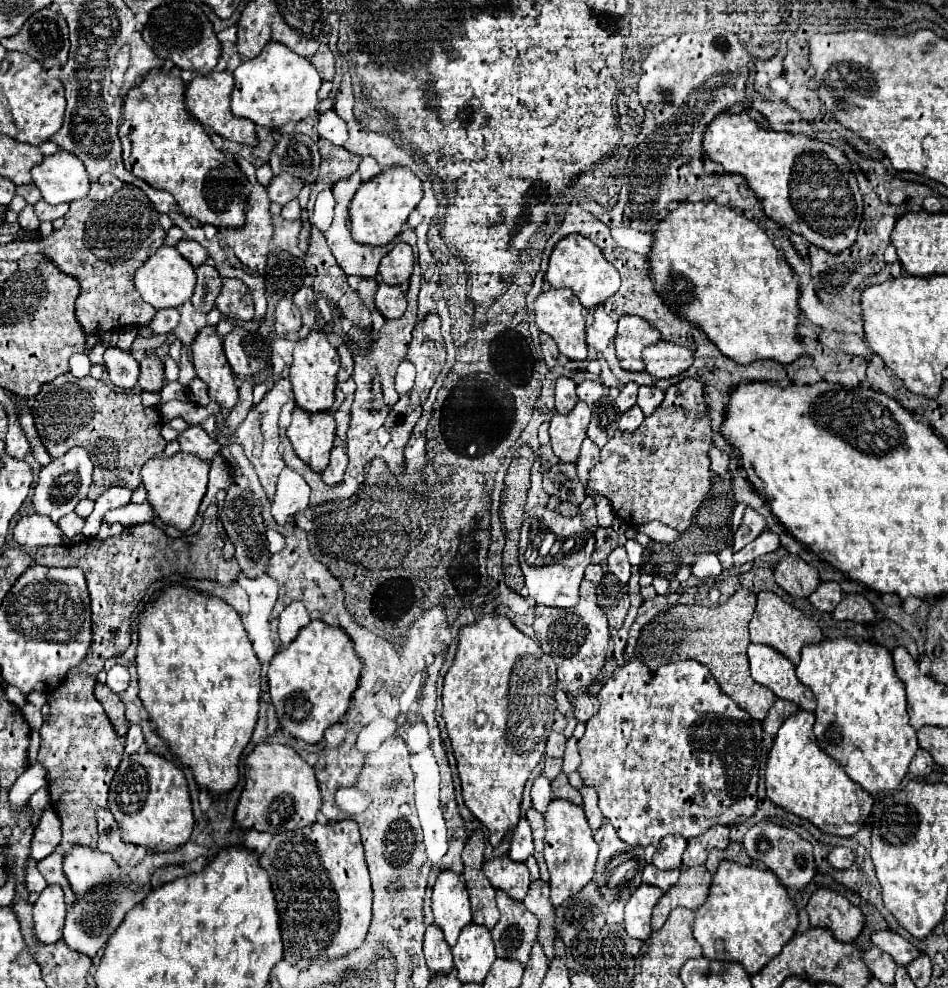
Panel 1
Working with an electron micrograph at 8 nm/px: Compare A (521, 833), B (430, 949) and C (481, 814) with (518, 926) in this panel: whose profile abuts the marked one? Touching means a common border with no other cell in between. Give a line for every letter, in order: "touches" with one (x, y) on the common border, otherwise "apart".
A: apart
B: apart
C: apart

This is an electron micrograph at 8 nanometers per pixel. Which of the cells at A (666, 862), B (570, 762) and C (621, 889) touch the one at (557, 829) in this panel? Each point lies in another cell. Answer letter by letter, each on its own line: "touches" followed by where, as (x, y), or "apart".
A: apart
B: apart
C: touches (597, 854)

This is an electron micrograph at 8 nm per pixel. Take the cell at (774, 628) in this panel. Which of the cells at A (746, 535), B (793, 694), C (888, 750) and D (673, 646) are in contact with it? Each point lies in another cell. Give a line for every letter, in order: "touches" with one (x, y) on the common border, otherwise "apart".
A: apart
B: touches (775, 650)
C: touches (804, 646)
D: touches (751, 618)

